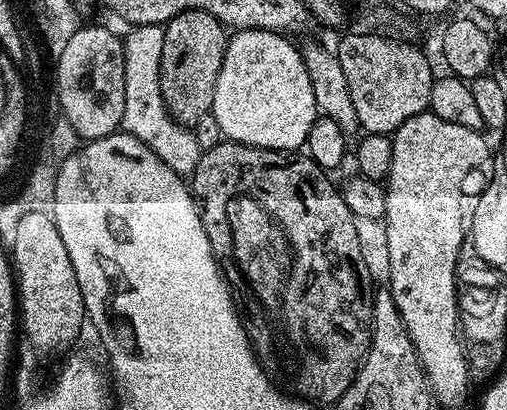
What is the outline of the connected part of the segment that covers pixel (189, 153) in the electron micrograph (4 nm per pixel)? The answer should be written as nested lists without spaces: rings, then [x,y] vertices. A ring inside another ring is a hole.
[[[135,25],[130,35],[125,35],[122,43],[124,62],[124,116],[121,129],[127,134],[139,138],[168,168],[177,174],[190,176],[202,159],[204,151],[200,148],[196,136],[189,129],[173,121],[162,103],[159,91],[160,52],[164,52],[165,29],[161,25]]]

